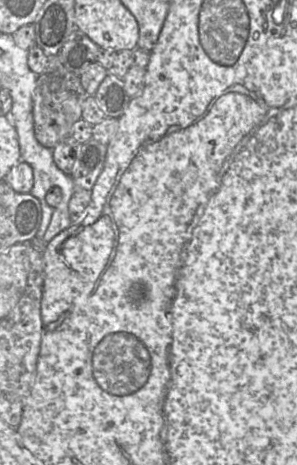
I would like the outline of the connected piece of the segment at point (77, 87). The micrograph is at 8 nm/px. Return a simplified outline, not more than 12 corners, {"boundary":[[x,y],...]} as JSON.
{"boundary":[[58,55],[32,94],[34,133],[53,149],[81,119],[80,76]]}

